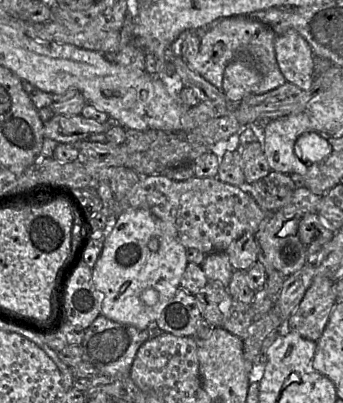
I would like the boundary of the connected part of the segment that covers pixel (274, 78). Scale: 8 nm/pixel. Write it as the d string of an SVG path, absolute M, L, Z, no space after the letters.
M248 16L224 18L210 26L210 28L201 32L201 44L197 56L185 60L189 67L206 81L222 90L226 67L233 61L245 59L260 74L260 82L254 87L252 94L263 94L286 83L276 61L274 42L277 35L272 28L250 19Z

